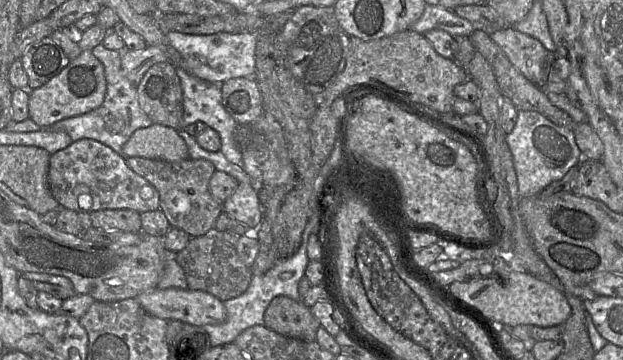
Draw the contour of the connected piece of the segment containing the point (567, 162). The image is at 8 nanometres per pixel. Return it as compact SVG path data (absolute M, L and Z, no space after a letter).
M518 111L516 124L505 138L512 154L520 198L539 194L552 182L562 179L583 159L574 130L556 125L535 111Z

